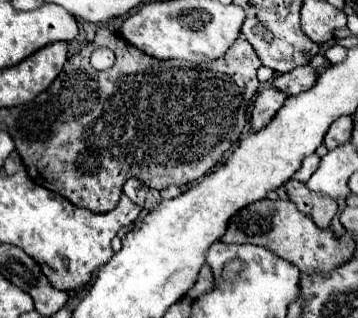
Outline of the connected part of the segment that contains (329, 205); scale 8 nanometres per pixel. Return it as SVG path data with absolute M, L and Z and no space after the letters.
M288 180L284 184L284 188L288 192L288 198L298 206L300 212L310 216L318 228L330 230L332 218L338 212L338 206L336 206L336 202L332 202L332 198L324 198L322 194L312 194L298 180Z

